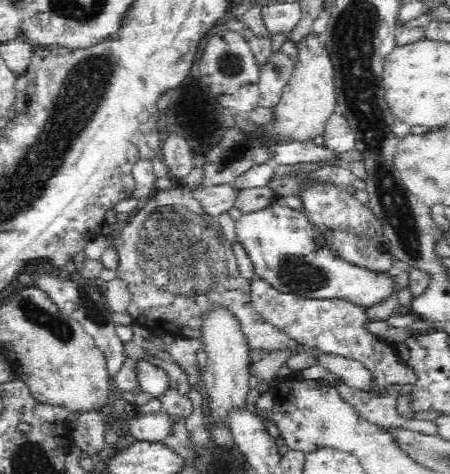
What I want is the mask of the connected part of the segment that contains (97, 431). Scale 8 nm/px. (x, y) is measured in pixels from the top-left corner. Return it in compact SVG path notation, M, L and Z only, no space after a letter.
M98 410L82 412L77 419L73 433L73 444L85 452L96 452L103 450L106 443L106 425Z

